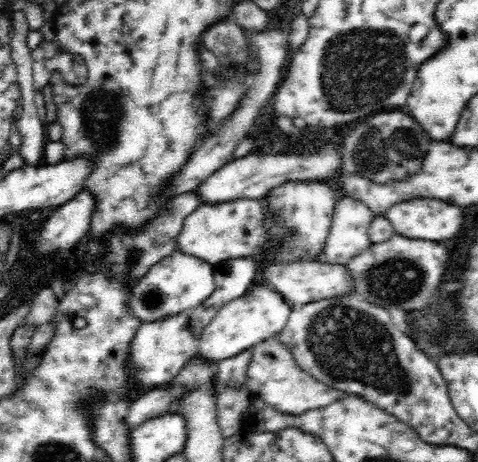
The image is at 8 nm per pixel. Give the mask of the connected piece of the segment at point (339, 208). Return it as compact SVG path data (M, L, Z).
M343 195L336 201L329 236L327 236L327 244L325 244L321 260L329 264L347 265L355 256L359 256L361 252L365 252L372 244L368 230L369 224L371 224L374 218L375 214L365 204Z

